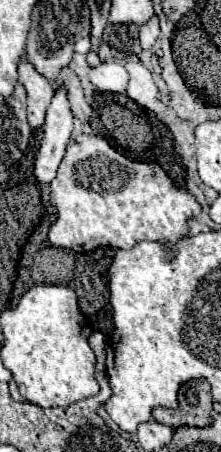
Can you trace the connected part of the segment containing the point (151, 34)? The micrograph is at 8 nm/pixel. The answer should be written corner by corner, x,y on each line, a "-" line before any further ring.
153,16
141,30
139,30
139,44
143,50
149,50
159,36
159,16

